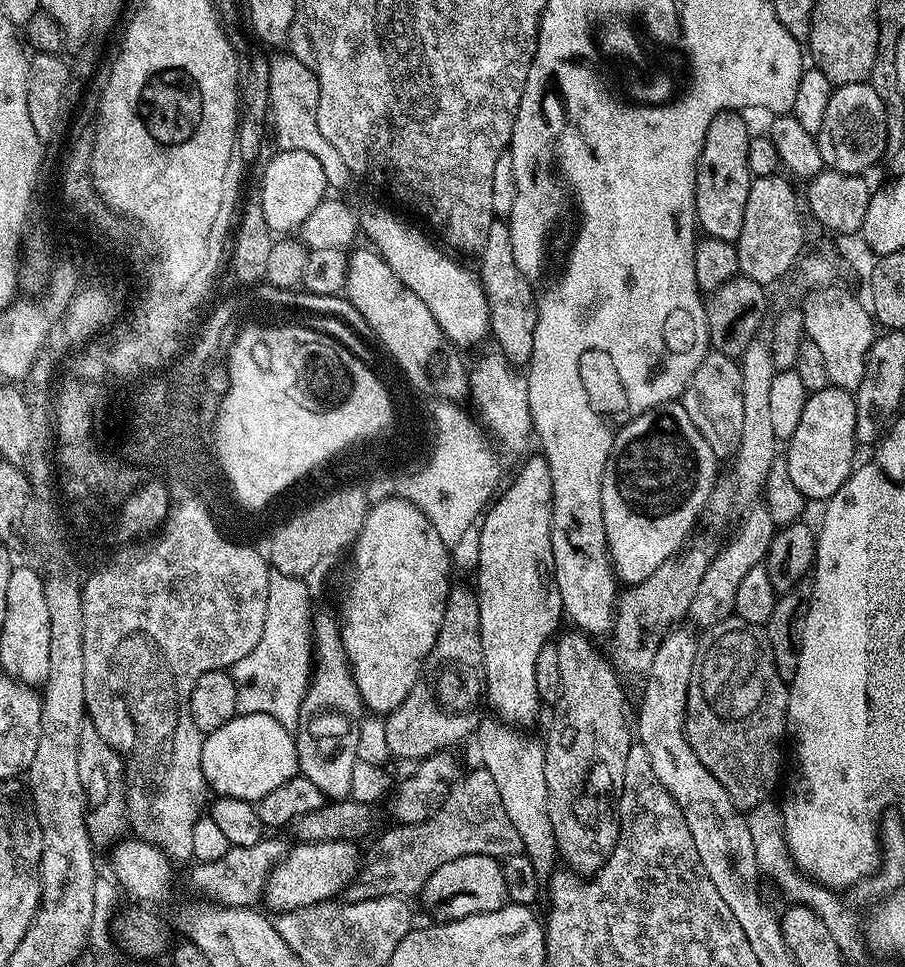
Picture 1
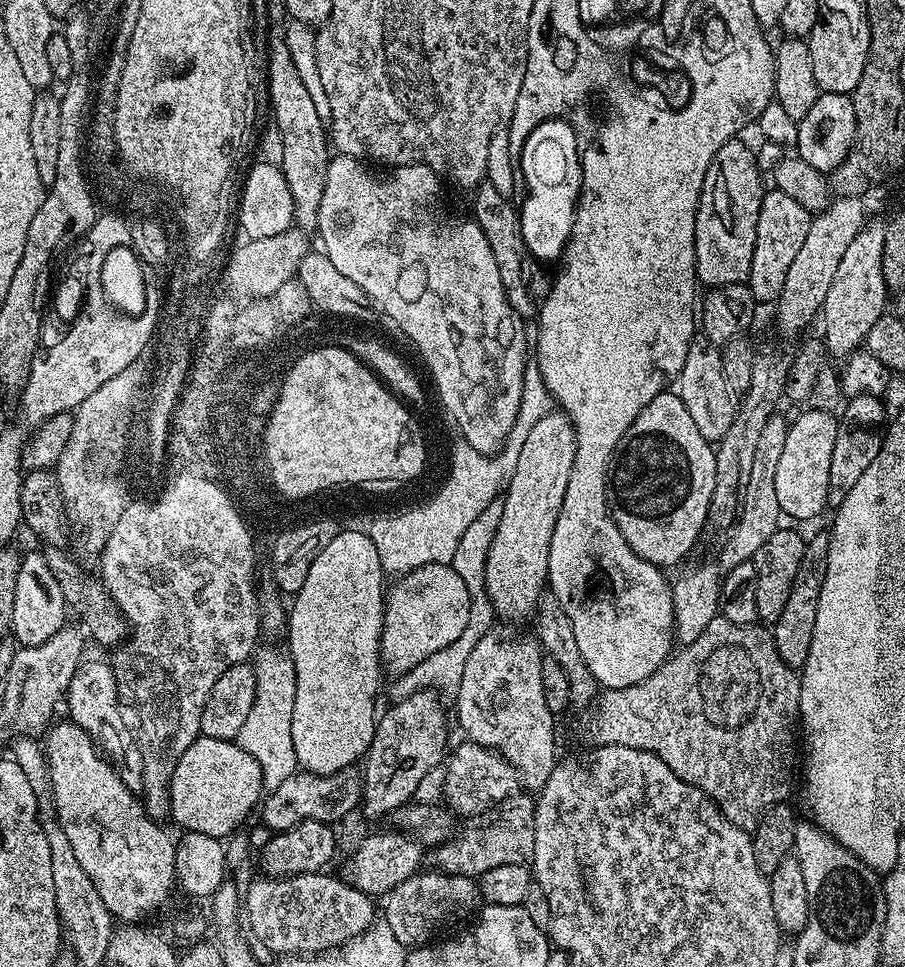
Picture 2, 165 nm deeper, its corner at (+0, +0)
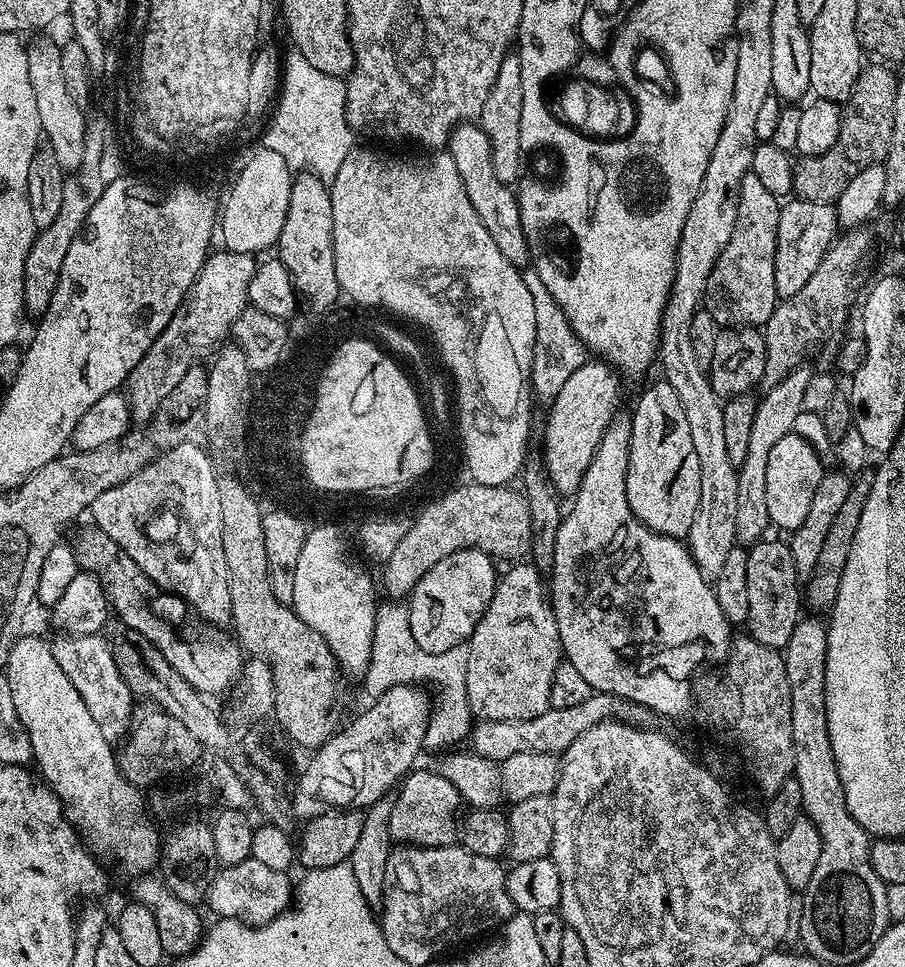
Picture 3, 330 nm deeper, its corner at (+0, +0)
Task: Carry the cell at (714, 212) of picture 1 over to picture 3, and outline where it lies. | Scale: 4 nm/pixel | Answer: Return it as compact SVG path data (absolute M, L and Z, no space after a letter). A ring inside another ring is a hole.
M754 175L742 178L736 199L736 225L726 250L718 258L708 279L706 311L721 329L760 328L778 303L774 286L774 252L778 238L781 201Z

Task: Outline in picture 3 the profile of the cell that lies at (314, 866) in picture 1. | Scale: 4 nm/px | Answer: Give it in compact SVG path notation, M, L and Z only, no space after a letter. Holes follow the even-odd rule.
M413 770L404 777L399 788L400 793L392 800L388 823L393 841L418 848L437 848L457 843L458 817L461 815L462 801L458 790L454 790L454 786L450 786L446 778L442 778L439 770Z

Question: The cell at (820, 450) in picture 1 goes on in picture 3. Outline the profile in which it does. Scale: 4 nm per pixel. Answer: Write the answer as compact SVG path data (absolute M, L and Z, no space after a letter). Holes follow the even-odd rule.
M796 432L786 434L784 438L775 443L770 451L770 458L766 458L766 514L773 525L785 528L785 533L792 533L806 519L806 514L810 511L814 493L818 491L818 482L822 482L826 471L826 465L820 461L820 456L816 453L817 447Z

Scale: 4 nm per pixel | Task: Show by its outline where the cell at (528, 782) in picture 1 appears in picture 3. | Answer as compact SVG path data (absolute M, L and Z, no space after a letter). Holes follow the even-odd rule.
M516 562L508 573L496 582L494 598L482 614L472 637L466 642L470 648L470 660L466 669L466 698L477 721L525 720L538 718L538 714L552 707L550 684L554 682L554 670L562 663L562 649L558 622L554 618L552 598L545 573L539 572L531 562Z

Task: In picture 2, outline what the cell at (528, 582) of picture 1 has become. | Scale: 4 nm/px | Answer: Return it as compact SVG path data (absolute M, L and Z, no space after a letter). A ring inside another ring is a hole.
M549 410L530 426L530 434L526 434L526 443L522 445L522 454L518 454L518 462L514 466L512 475L508 477L506 491L503 493L505 505L502 511L501 521L498 522L493 541L490 542L488 557L485 562L484 582L486 594L493 604L493 610L497 617L508 618L510 620L524 620L533 615L536 611L536 603L541 594L546 590L548 582L548 559L550 558L550 538L554 534L554 522L558 522L558 514L562 510L562 498L566 498L566 486L570 482L570 470L573 466L574 454L576 453L576 435L572 430L572 424L568 417L559 410Z

